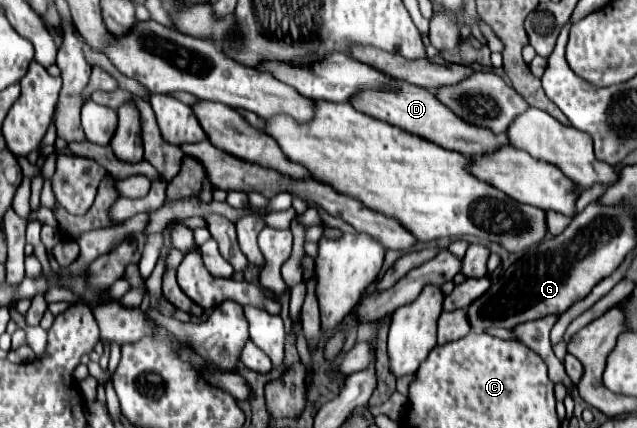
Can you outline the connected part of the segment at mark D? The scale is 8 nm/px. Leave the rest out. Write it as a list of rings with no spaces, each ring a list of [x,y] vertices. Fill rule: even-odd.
[[[391,79],[391,83],[397,83],[397,95],[369,95],[369,91],[365,91],[365,95],[357,95],[357,99],[353,99],[351,105],[371,117],[377,117],[379,121],[385,121],[407,133],[419,135],[443,149],[457,151],[467,157],[493,153],[509,145],[509,137],[505,133],[493,133],[487,127],[475,127],[473,123],[467,123],[465,119],[455,115],[449,107],[445,107],[429,89],[413,87],[411,83],[401,83],[395,79]]]

